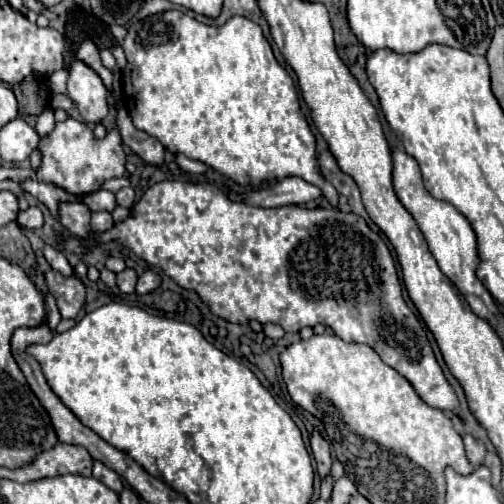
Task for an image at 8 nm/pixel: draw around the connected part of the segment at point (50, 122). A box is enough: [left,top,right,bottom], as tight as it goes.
[36,108,56,136]

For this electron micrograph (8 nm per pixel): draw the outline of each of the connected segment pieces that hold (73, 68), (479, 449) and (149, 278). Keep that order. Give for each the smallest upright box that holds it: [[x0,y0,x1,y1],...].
[[68,60,108,124],[464,434,486,468],[136,270,162,294]]

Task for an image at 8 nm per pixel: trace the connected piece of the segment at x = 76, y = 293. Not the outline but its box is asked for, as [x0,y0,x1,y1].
[46,270,86,318]

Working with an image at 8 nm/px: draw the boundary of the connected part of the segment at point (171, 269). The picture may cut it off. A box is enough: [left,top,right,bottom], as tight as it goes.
[88,180,462,416]

